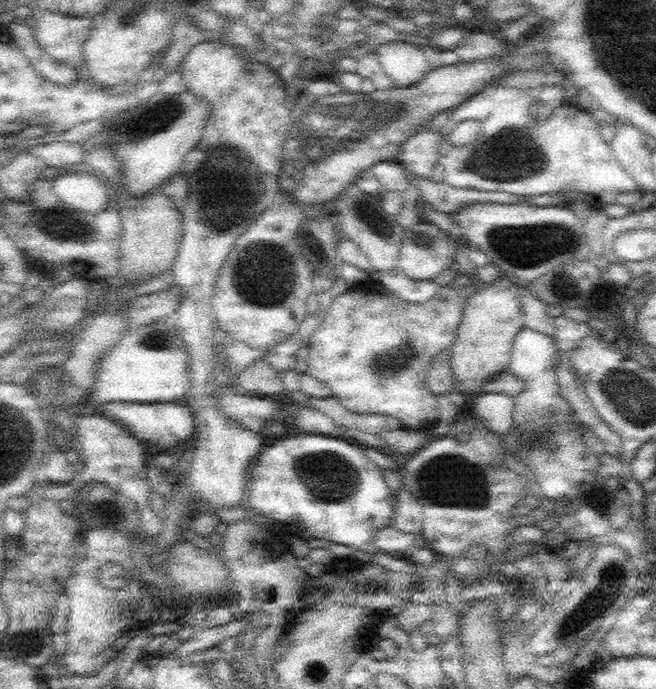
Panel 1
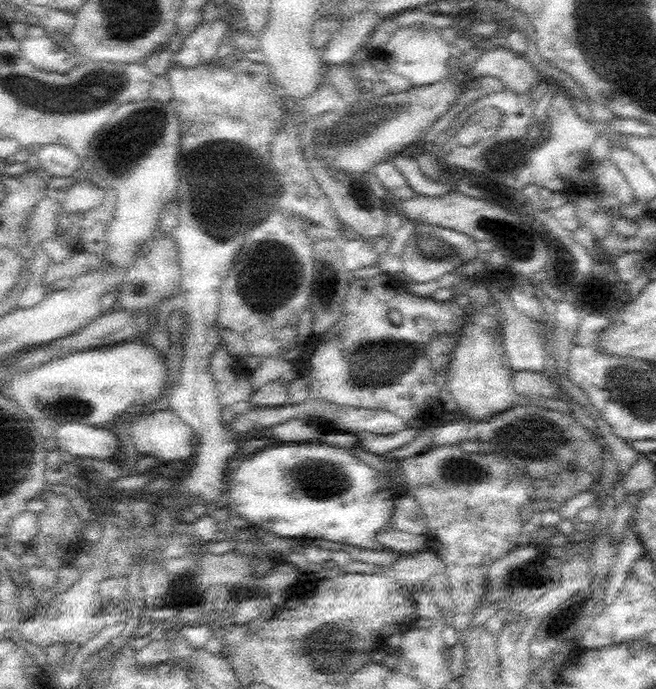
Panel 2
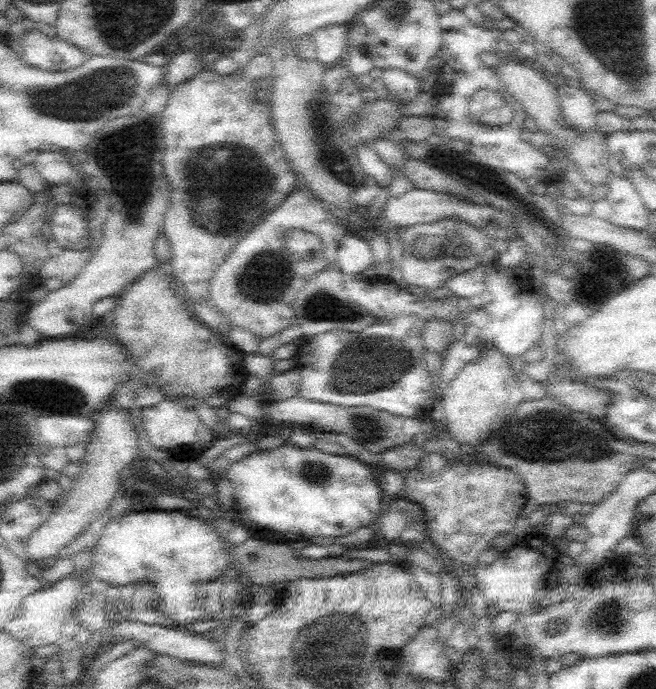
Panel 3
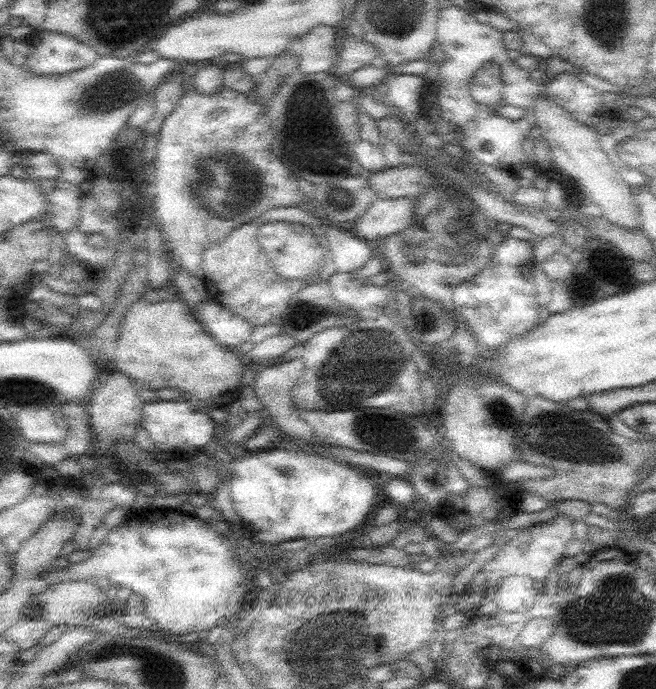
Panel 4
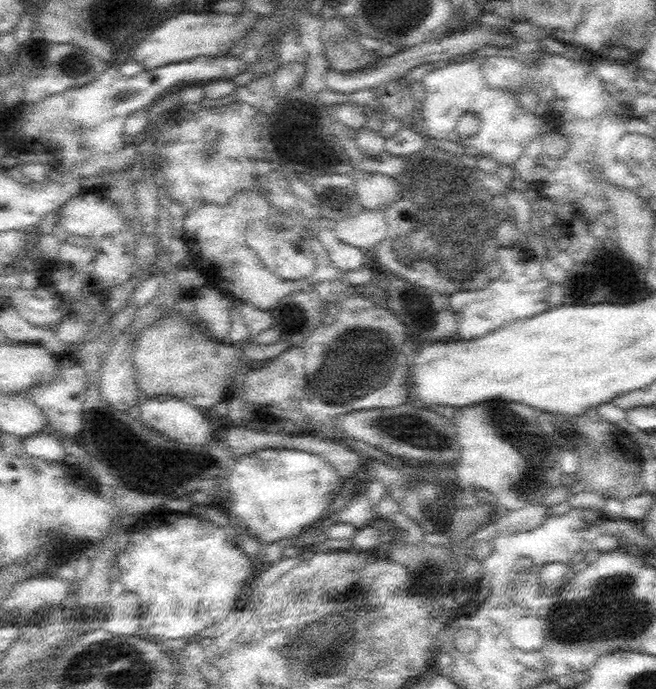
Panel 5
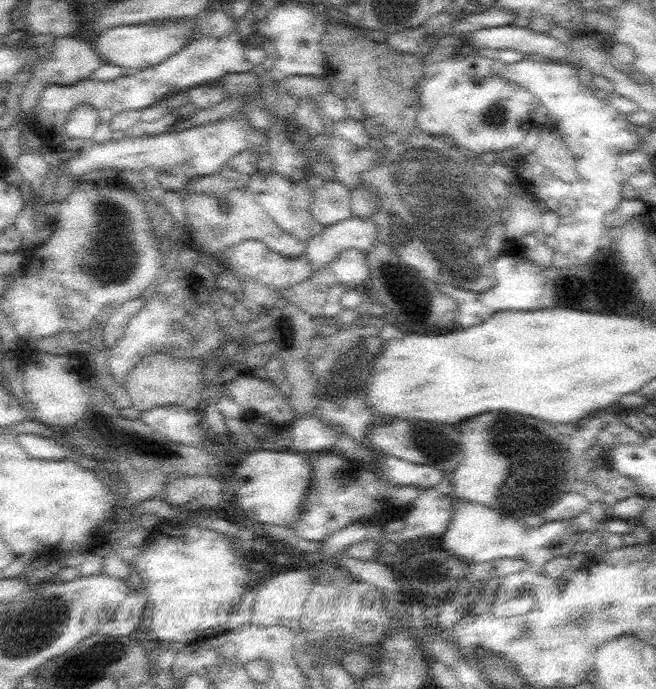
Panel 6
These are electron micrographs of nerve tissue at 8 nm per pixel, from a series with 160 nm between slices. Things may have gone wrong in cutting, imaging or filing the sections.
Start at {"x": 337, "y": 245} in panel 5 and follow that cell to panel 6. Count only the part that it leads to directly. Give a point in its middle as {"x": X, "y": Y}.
{"x": 351, "y": 266}

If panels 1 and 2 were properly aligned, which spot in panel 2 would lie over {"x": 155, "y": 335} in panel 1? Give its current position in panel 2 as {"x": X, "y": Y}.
{"x": 159, "y": 341}

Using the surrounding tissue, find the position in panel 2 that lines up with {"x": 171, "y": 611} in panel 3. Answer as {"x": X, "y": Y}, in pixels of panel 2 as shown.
{"x": 164, "y": 612}

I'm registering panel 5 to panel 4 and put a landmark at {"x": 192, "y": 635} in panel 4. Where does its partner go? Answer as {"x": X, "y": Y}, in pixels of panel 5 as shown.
{"x": 189, "y": 636}

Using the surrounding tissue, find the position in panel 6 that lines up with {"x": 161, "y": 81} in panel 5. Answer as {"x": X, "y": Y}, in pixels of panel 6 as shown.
{"x": 163, "y": 76}

